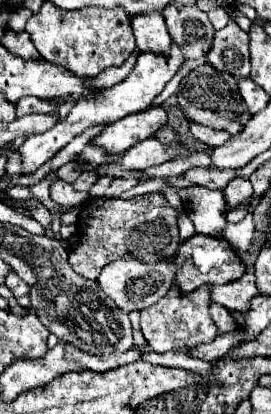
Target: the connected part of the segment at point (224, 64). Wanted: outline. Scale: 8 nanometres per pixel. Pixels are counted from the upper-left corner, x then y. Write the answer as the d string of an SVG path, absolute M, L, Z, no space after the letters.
M234 22L218 30L212 48L208 52L208 60L220 72L228 72L234 78L248 78L250 76L248 32L244 32Z

